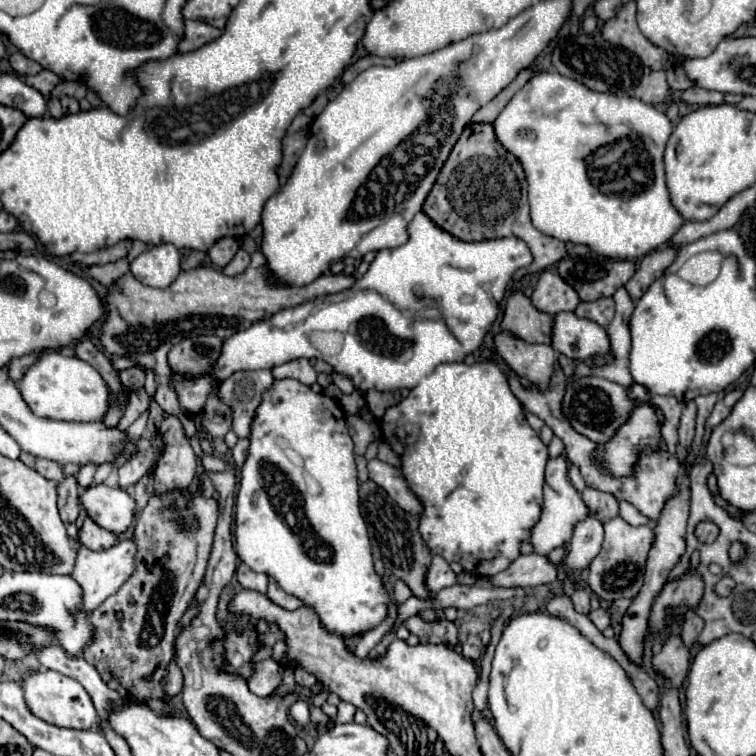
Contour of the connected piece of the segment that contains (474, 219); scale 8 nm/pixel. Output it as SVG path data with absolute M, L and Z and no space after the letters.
M470 124L464 128L424 202L424 212L436 226L464 242L504 238L512 232L528 244L534 256L534 262L526 268L528 272L542 272L558 264L566 254L564 242L546 236L532 226L524 170L518 158L496 140L492 124Z

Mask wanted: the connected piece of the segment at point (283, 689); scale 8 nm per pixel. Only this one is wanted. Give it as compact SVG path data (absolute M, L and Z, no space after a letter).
M287 668L283 672L282 680L279 686L274 690L273 693L284 696L289 692L294 692L294 690L295 690L294 673L293 670Z

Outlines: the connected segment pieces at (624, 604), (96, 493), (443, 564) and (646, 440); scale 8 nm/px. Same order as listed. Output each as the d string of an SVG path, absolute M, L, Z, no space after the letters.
M616 600L616 602L612 604L612 608L610 608L612 622L620 622L620 620L622 620L622 616L624 616L624 612L626 612L626 608L628 608L630 602L632 602L632 600Z
M94 484L80 496L88 516L112 534L126 532L136 520L136 500L122 488Z
M434 556L432 558L432 566L428 568L428 590L432 594L440 592L442 588L454 586L456 584L456 574L452 572L450 564L442 558L442 556Z
M636 408L632 420L628 420L608 444L602 444L604 466L614 476L626 476L632 472L632 464L636 464L638 450L656 448L660 442L660 428L656 428L656 420L652 420L652 408Z

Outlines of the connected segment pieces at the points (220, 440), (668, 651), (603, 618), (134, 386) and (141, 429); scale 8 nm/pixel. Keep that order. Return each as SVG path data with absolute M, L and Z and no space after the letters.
M214 390L214 394L210 394L206 398L204 410L200 412L200 420L202 420L202 428L212 436L214 452L226 454L228 452L228 446L224 442L224 436L232 428L232 410L230 410L230 406L226 406L218 398L218 392L216 390Z
M668 636L662 652L652 658L652 664L660 676L670 678L678 688L682 686L690 668L690 648L682 642L680 636Z
M602 608L590 612L590 620L596 624L596 628L598 628L600 632L604 632L604 630L610 626L610 616L608 616L608 612L604 612Z
M134 366L134 368L128 368L126 372L120 374L120 382L126 390L138 390L144 386L144 370Z
M146 410L130 425L130 428L126 431L128 440L135 441L146 434L148 416L149 411Z

